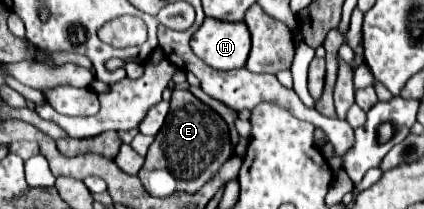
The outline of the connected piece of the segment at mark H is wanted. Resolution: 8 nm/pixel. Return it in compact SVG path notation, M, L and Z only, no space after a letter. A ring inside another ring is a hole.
M205 18L191 38L193 52L215 70L243 68L251 50L251 36L245 22L223 22Z

